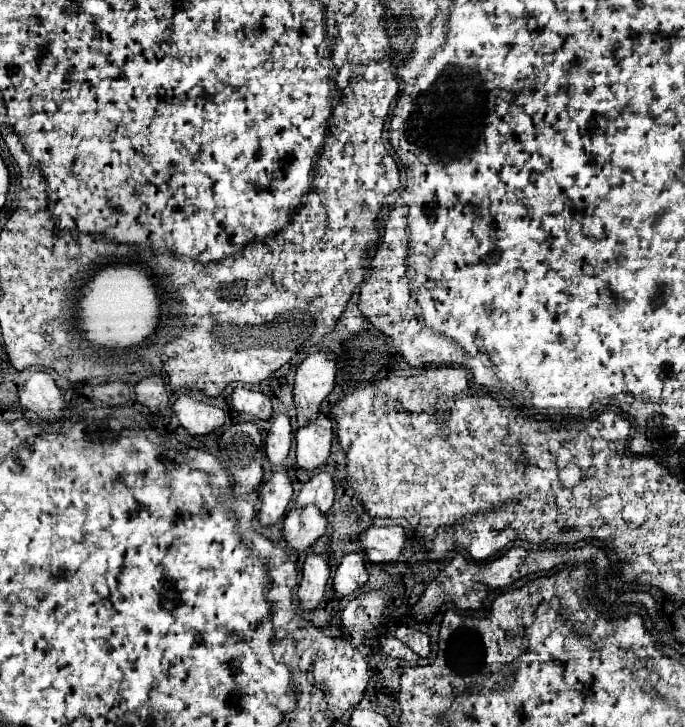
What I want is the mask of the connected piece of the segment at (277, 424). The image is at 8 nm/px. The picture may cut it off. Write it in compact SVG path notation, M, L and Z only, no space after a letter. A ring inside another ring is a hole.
M286 414L274 418L266 436L266 456L272 466L282 466L292 446L292 426Z

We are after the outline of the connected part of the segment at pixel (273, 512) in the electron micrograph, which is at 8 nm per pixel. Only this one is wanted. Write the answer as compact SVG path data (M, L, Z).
M274 472L272 478L260 488L262 506L258 510L258 522L264 526L276 524L288 508L292 498L292 482L284 472Z

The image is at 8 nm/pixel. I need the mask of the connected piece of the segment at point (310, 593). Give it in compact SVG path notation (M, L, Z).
M308 554L302 566L302 582L298 586L298 600L304 610L314 610L324 600L324 590L330 578L330 568L322 554Z

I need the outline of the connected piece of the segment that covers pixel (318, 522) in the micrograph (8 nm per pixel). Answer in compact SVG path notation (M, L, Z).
M306 506L306 508L294 508L288 512L284 518L284 540L286 544L296 550L304 552L314 542L324 534L326 530L326 518L316 510L316 506Z

